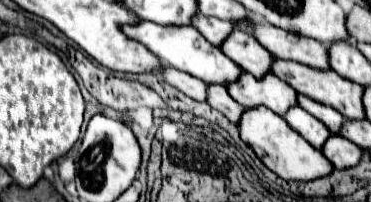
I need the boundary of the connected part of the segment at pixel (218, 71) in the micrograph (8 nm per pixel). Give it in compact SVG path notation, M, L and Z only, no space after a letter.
M142 21L138 25L126 25L124 33L136 39L138 43L142 43L144 47L148 47L166 65L180 69L184 73L190 73L202 79L204 83L226 85L226 83L234 83L234 79L238 79L244 73L242 67L238 67L238 63L232 63L232 59L226 57L218 47L212 47L212 43L206 43L206 39L200 35L196 27L164 27L158 23Z

